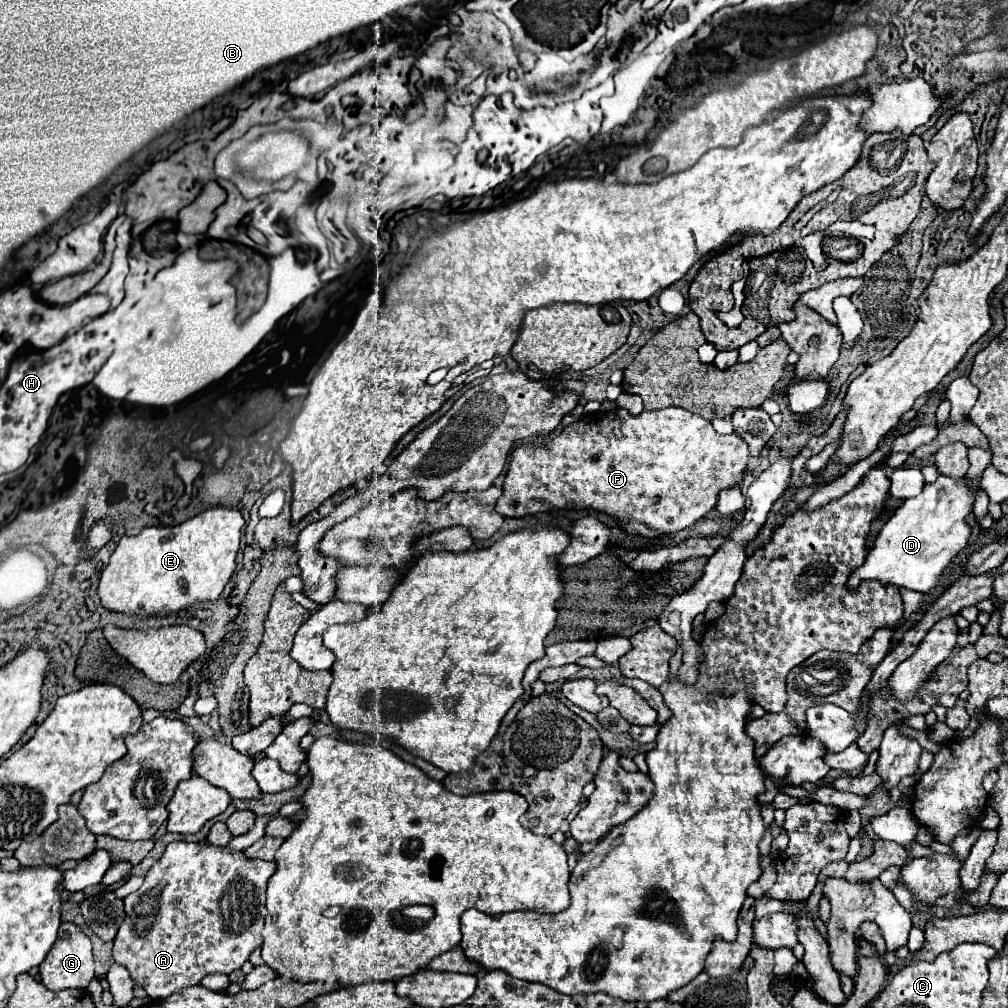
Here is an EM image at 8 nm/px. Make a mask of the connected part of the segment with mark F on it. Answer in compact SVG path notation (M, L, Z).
M680 407L660 411L644 409L636 417L626 409L614 409L610 413L598 411L582 415L544 445L522 445L514 449L496 511L504 517L526 517L550 509L596 509L614 515L630 533L644 537L678 533L694 525L716 505L720 489L734 487L742 481L748 457L748 447L742 437L734 433L718 435L710 421Z

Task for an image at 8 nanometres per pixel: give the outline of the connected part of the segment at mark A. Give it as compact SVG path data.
M174 841L166 847L166 851L162 853L162 857L150 867L144 885L130 893L124 901L128 901L126 905L126 919L118 929L118 935L114 939L114 961L124 965L130 973L130 977L140 983L148 997L152 999L164 999L168 995L172 995L174 991L180 991L182 987L190 987L190 985L198 985L208 973L232 973L236 969L240 969L250 953L262 945L262 929L264 929L264 917L268 915L266 911L266 883L268 879L274 875L276 871L276 861L262 861L262 859L250 859L246 857L244 851L232 851L230 847L218 847L218 845L210 845L210 843L186 843L186 841Z

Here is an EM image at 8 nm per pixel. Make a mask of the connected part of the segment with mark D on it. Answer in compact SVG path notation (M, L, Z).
M938 475L938 481L926 483L918 497L906 499L894 511L878 533L864 565L850 575L848 585L858 587L858 583L866 579L876 579L880 583L894 583L898 587L928 593L936 587L952 559L966 547L972 533L966 515L972 513L980 491L982 487L972 487L966 477L954 479L950 475Z

